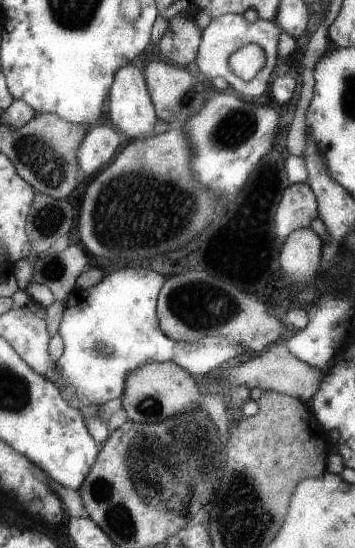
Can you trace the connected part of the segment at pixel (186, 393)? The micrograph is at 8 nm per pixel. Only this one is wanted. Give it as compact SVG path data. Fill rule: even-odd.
M173 362L146 365L133 370L126 379L121 402L127 418L139 424L155 425L179 414L195 411L202 405L199 385L189 371Z

